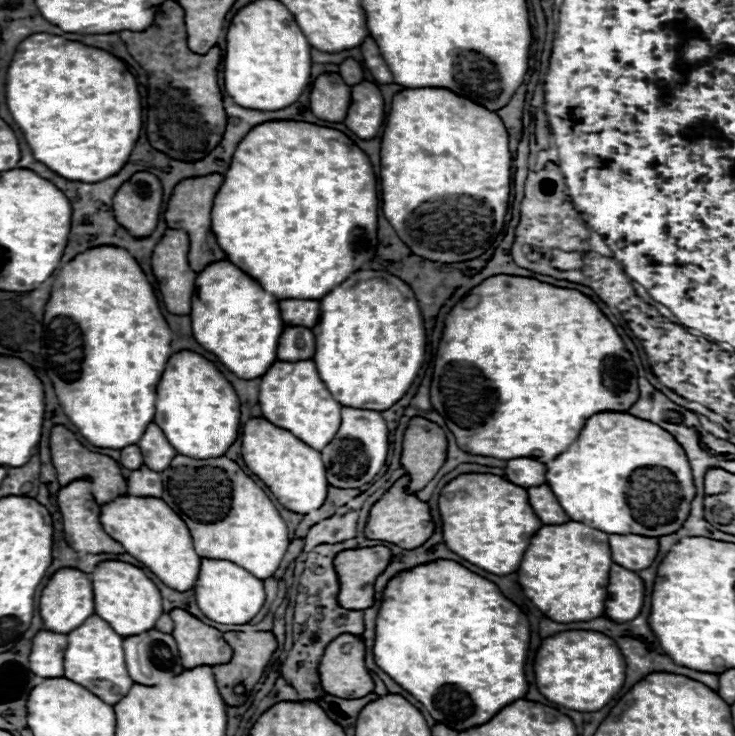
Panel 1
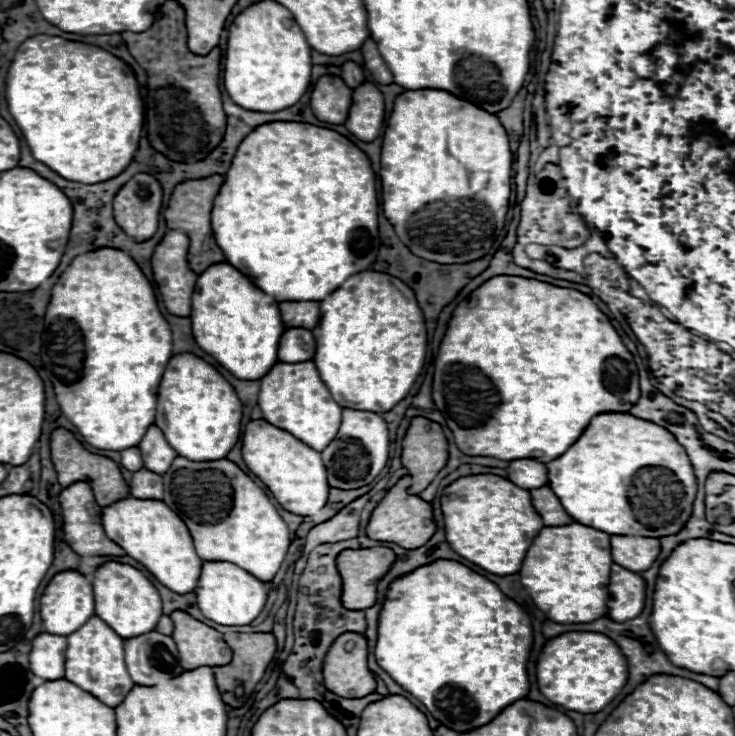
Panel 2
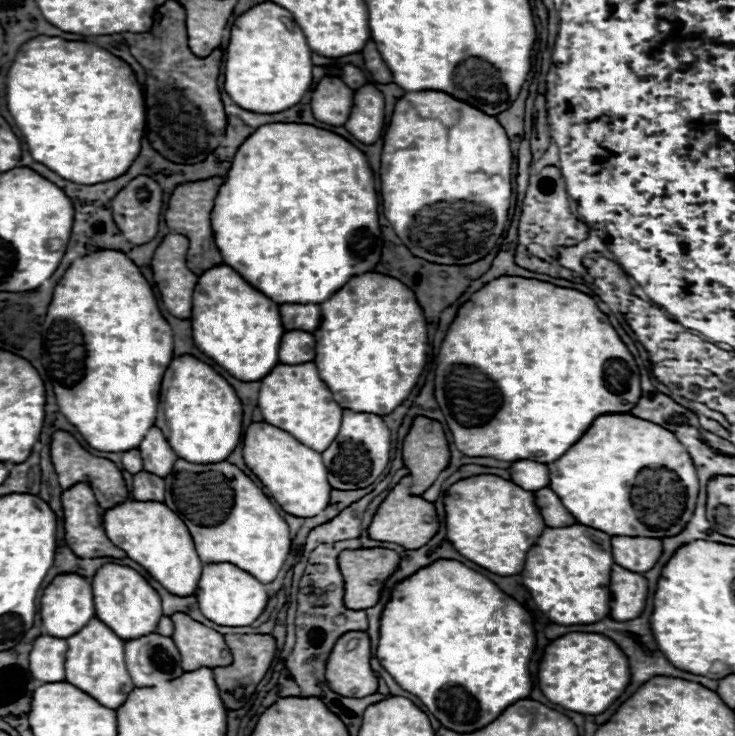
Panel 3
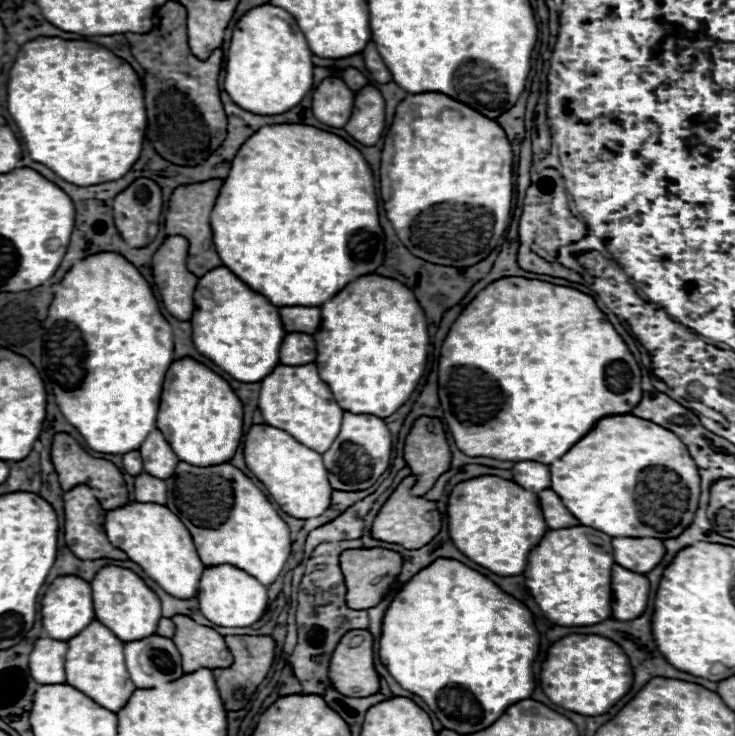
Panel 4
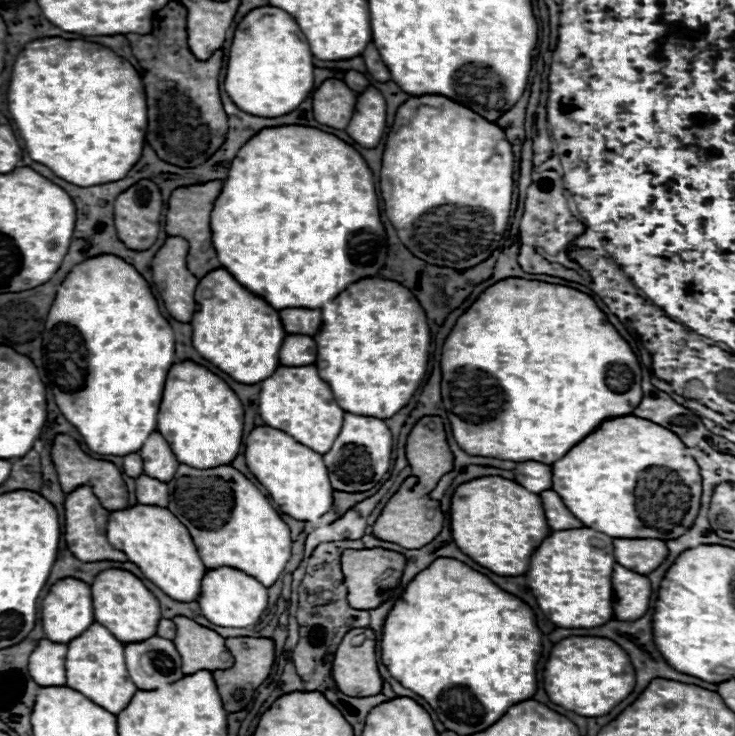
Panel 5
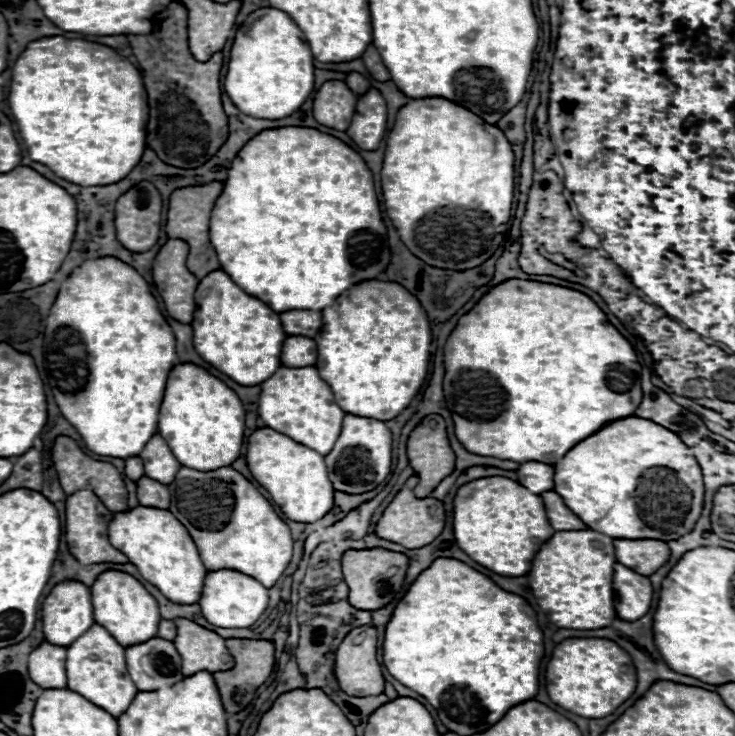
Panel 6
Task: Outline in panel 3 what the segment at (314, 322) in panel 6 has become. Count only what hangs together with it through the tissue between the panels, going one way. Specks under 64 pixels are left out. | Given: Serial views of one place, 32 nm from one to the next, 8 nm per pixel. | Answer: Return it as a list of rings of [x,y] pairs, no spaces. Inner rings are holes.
[[[282,304],[280,316],[286,330],[314,332],[320,324],[320,306],[318,304]]]

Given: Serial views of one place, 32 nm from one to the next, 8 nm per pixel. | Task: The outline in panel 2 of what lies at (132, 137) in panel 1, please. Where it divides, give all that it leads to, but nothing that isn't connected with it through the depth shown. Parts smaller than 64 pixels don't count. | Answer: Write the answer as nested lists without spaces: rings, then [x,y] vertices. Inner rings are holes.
[[[48,34],[22,42],[8,70],[6,102],[34,160],[46,164],[66,180],[80,184],[110,180],[126,170],[138,150],[144,126],[144,106],[138,82],[124,60],[98,46],[70,42]]]

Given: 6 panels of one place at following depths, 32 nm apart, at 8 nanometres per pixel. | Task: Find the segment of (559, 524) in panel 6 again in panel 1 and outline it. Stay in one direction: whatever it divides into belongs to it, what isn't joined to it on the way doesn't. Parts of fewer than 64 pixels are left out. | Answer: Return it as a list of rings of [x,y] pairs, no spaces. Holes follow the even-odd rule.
[[[536,486],[536,488],[528,488],[528,496],[530,496],[530,504],[534,508],[534,512],[538,514],[538,518],[544,524],[564,524],[570,522],[570,516],[566,516],[566,512],[562,512],[562,506],[558,504],[554,492],[550,492],[550,486]]]

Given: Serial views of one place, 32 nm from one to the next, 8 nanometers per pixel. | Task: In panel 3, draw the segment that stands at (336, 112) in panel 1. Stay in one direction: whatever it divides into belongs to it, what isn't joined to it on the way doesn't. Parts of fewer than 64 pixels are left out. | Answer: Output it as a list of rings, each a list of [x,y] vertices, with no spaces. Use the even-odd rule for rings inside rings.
[[[326,76],[312,92],[314,118],[332,126],[344,126],[354,102],[354,92],[336,76]]]

